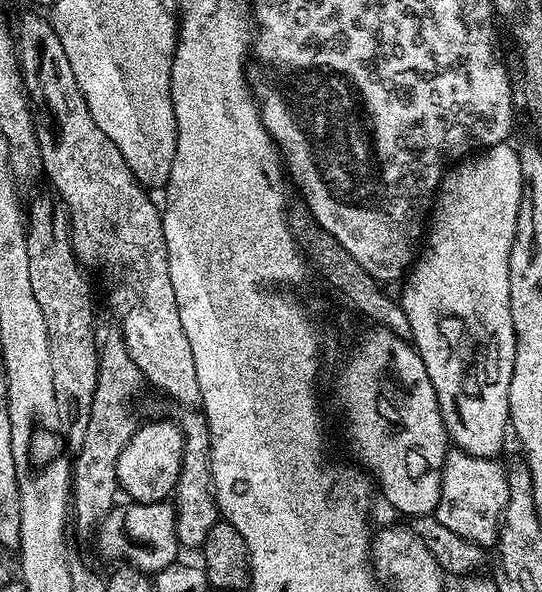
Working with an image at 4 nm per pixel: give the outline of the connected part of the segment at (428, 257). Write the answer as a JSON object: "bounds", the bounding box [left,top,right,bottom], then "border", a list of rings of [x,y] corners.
{"bounds":[406,139,522,467],"border":[[[505,139],[499,141],[496,145],[489,145],[481,148],[479,151],[473,152],[467,159],[461,160],[459,164],[455,166],[449,172],[446,180],[443,182],[442,188],[438,193],[438,204],[434,209],[434,220],[430,225],[430,240],[427,242],[426,248],[423,250],[422,256],[419,258],[418,264],[411,270],[410,280],[406,285],[406,310],[408,317],[412,323],[412,333],[414,334],[415,341],[422,347],[422,351],[426,355],[426,363],[430,367],[430,379],[434,383],[434,395],[438,399],[438,415],[440,416],[441,429],[444,432],[447,444],[456,452],[462,454],[463,457],[469,457],[476,461],[479,465],[486,465],[489,467],[497,464],[496,460],[503,455],[507,449],[510,449],[510,442],[512,440],[512,434],[517,428],[518,422],[516,422],[516,383],[518,377],[518,319],[516,318],[516,267],[518,264],[518,258],[515,257],[512,252],[516,249],[516,204],[520,201],[520,173],[522,177],[522,166],[520,160],[516,157],[516,152],[512,146],[511,140]]]}

